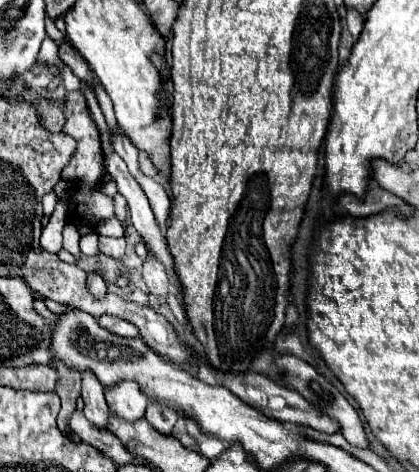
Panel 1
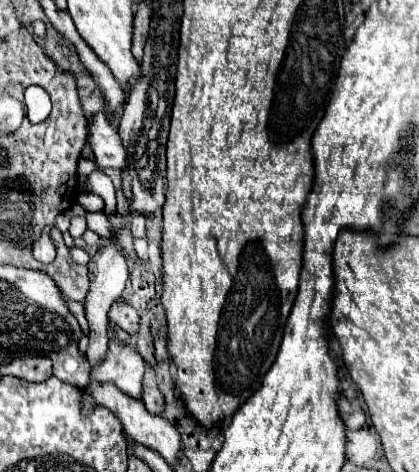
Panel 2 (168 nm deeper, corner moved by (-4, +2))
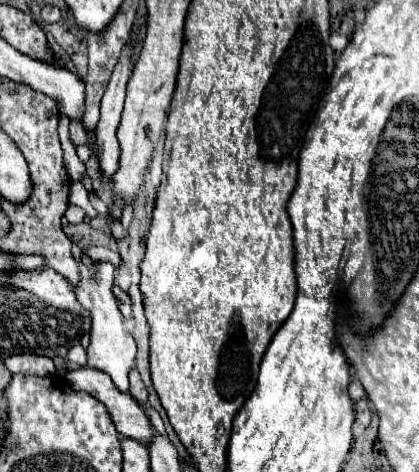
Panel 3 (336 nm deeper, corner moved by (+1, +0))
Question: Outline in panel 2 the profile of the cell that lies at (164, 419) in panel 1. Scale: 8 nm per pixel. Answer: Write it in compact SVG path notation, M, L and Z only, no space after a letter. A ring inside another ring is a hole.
M145 386L141 400L143 400L143 404L147 406L147 410L151 414L161 414L165 402L163 402L163 396L161 396L161 392L159 392L157 386Z

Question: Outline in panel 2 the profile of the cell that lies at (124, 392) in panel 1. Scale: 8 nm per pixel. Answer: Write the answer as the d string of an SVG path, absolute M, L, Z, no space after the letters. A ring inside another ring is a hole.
M111 338L101 364L91 368L91 378L97 382L113 382L131 398L141 398L143 372L145 362L141 354L127 344L121 344L117 338Z

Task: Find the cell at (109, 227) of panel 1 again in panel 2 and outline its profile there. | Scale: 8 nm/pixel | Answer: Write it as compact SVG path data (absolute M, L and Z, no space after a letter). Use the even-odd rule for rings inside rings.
M95 170L93 174L89 174L89 182L86 182L85 186L78 185L80 193L95 192L99 194L103 200L105 200L105 214L111 214L115 208L117 208L117 202L115 202L115 188L113 188L113 182L107 174L103 174L101 170Z

